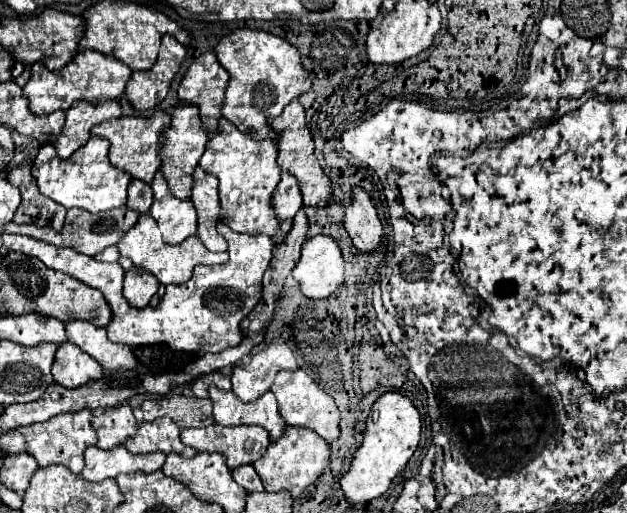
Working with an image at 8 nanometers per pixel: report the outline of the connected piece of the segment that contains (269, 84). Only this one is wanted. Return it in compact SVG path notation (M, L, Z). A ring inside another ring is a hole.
M236 29L220 39L216 55L222 67L230 73L222 115L240 131L250 133L256 141L278 141L278 133L268 125L268 119L278 117L292 99L306 93L312 85L310 73L304 69L298 49L266 31Z

